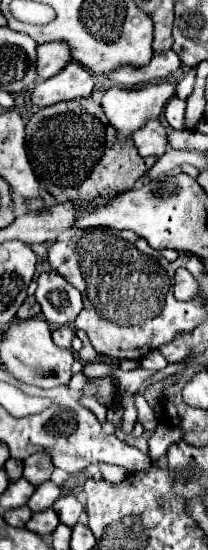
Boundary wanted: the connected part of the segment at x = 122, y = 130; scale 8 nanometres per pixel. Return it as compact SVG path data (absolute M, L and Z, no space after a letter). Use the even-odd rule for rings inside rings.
M169 81L149 83L133 91L111 87L103 93L101 107L117 135L131 137L131 133L141 129L147 121L159 119L173 95L175 85Z

